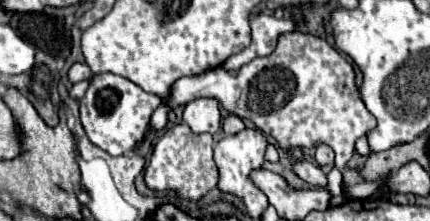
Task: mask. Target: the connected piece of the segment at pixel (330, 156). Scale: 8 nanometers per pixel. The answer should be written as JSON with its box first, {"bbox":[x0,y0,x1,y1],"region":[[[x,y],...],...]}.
{"bbox":[314,145,334,167],"region":[[[318,145],[316,147],[316,155],[314,155],[314,159],[316,159],[316,163],[320,165],[320,167],[324,167],[324,165],[334,165],[334,151],[328,147],[328,145]]]}

